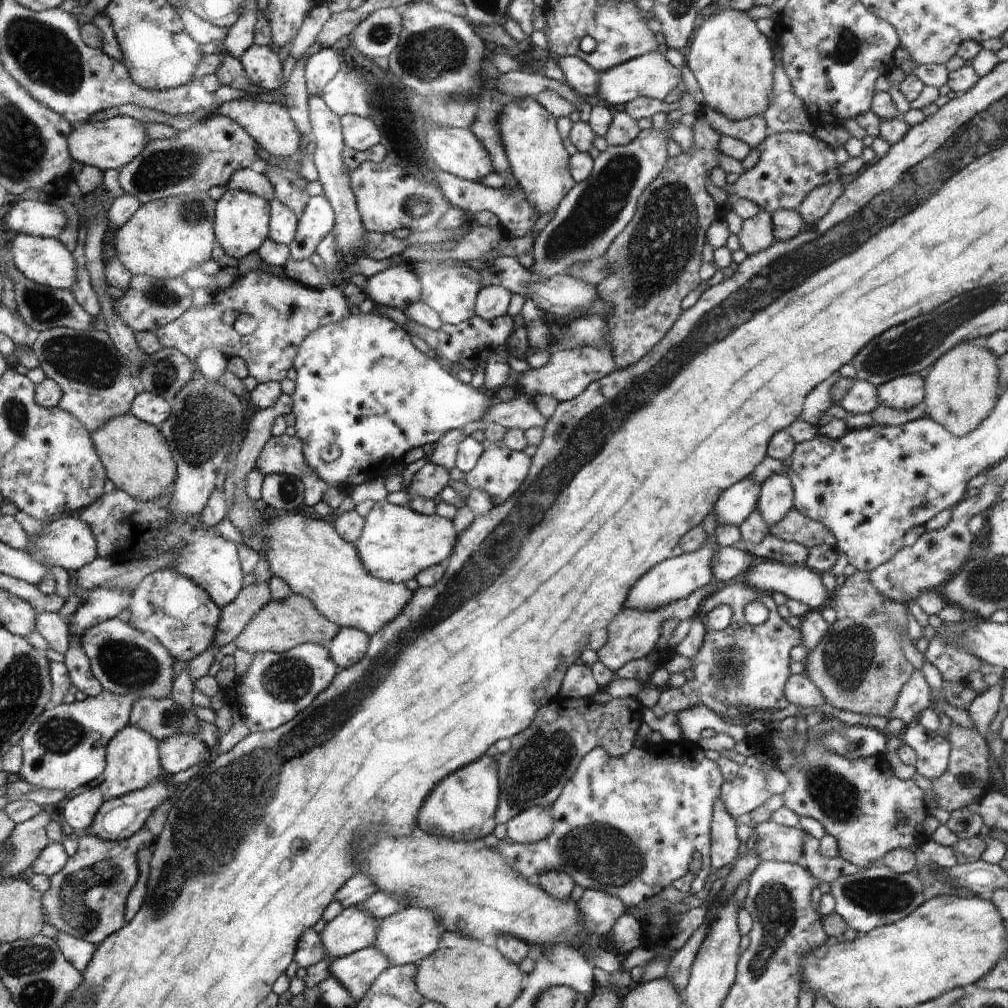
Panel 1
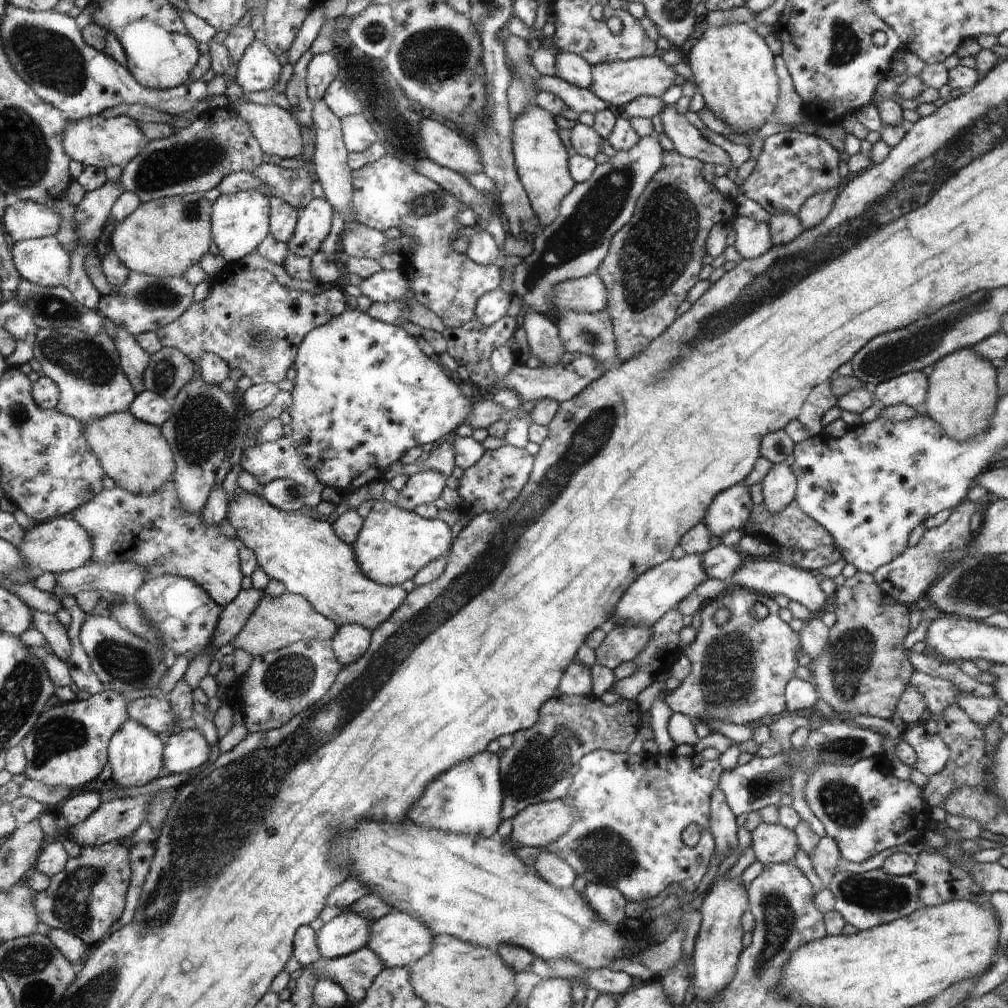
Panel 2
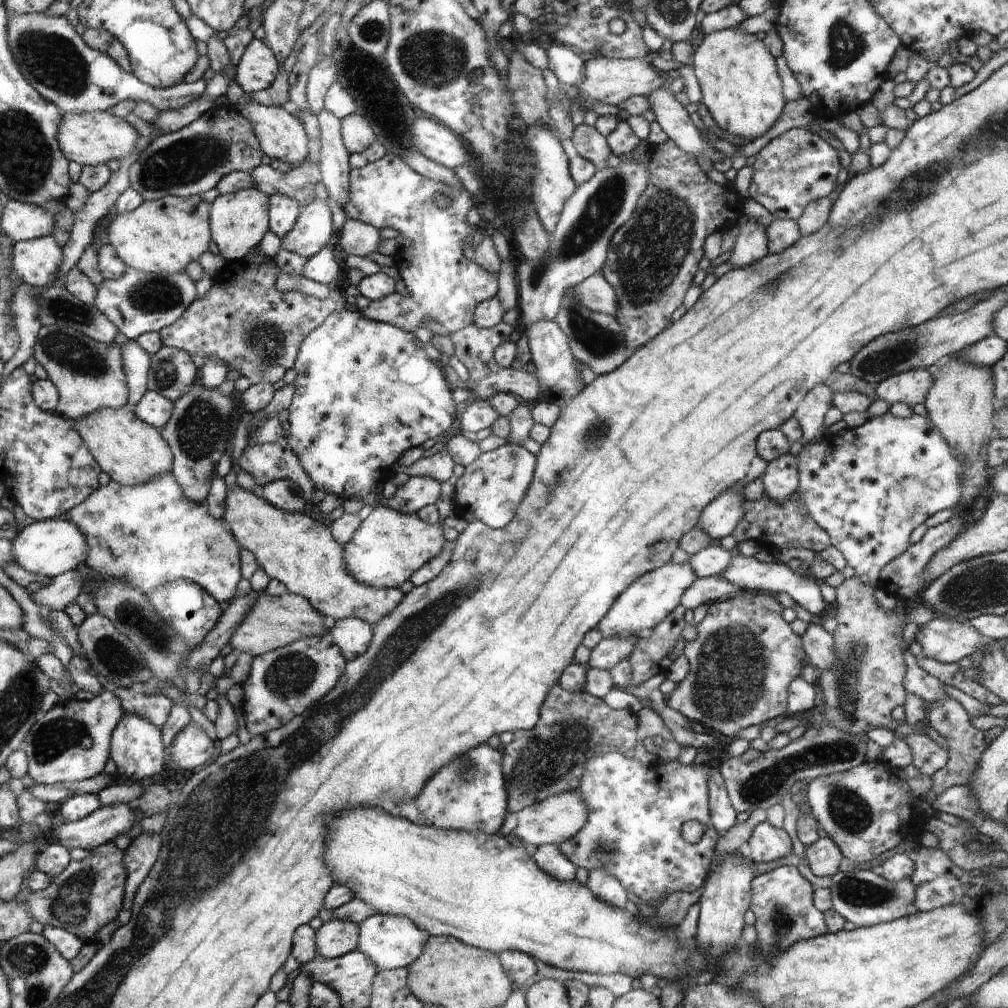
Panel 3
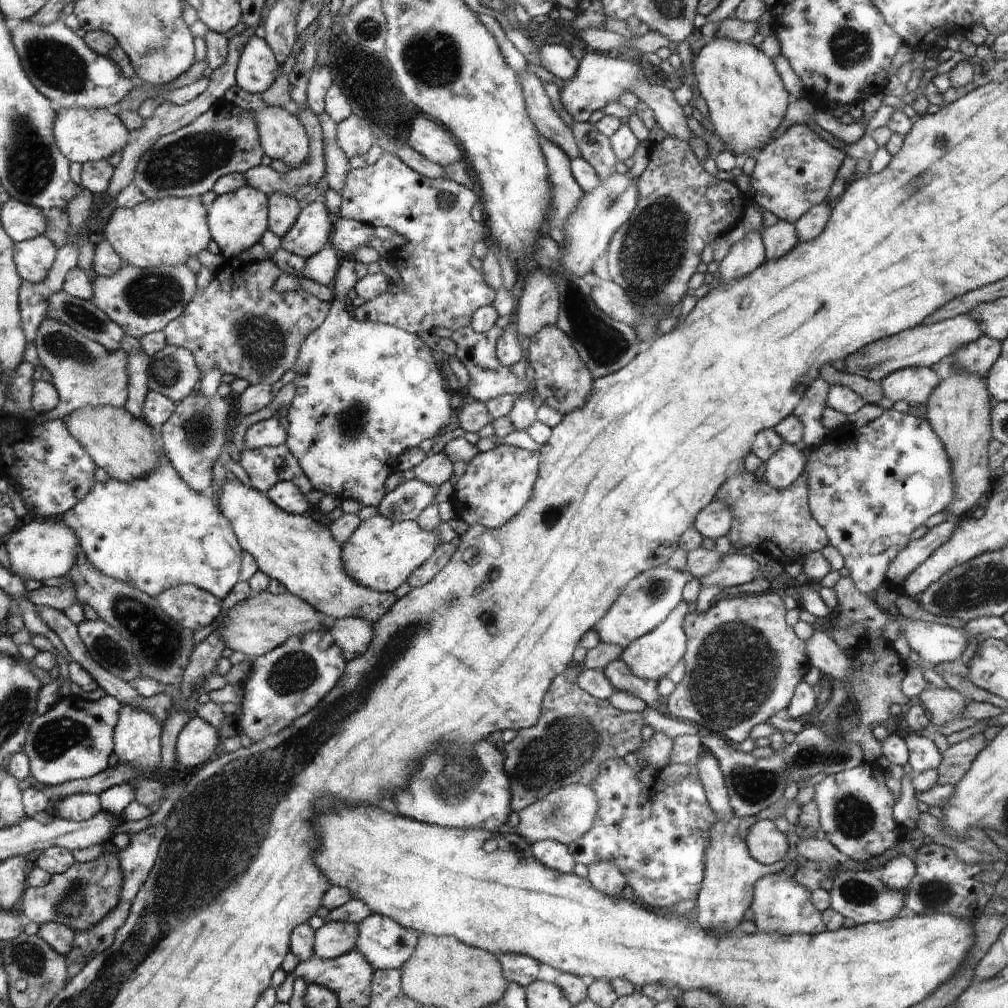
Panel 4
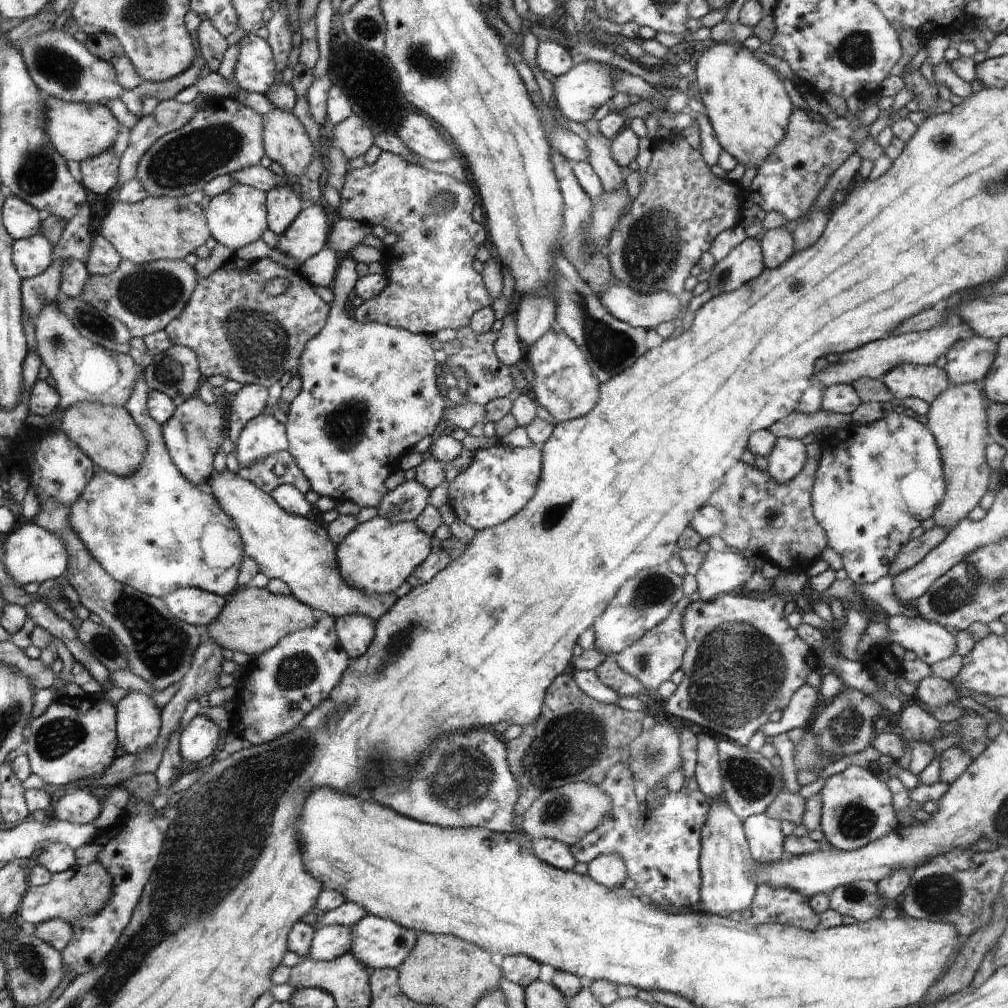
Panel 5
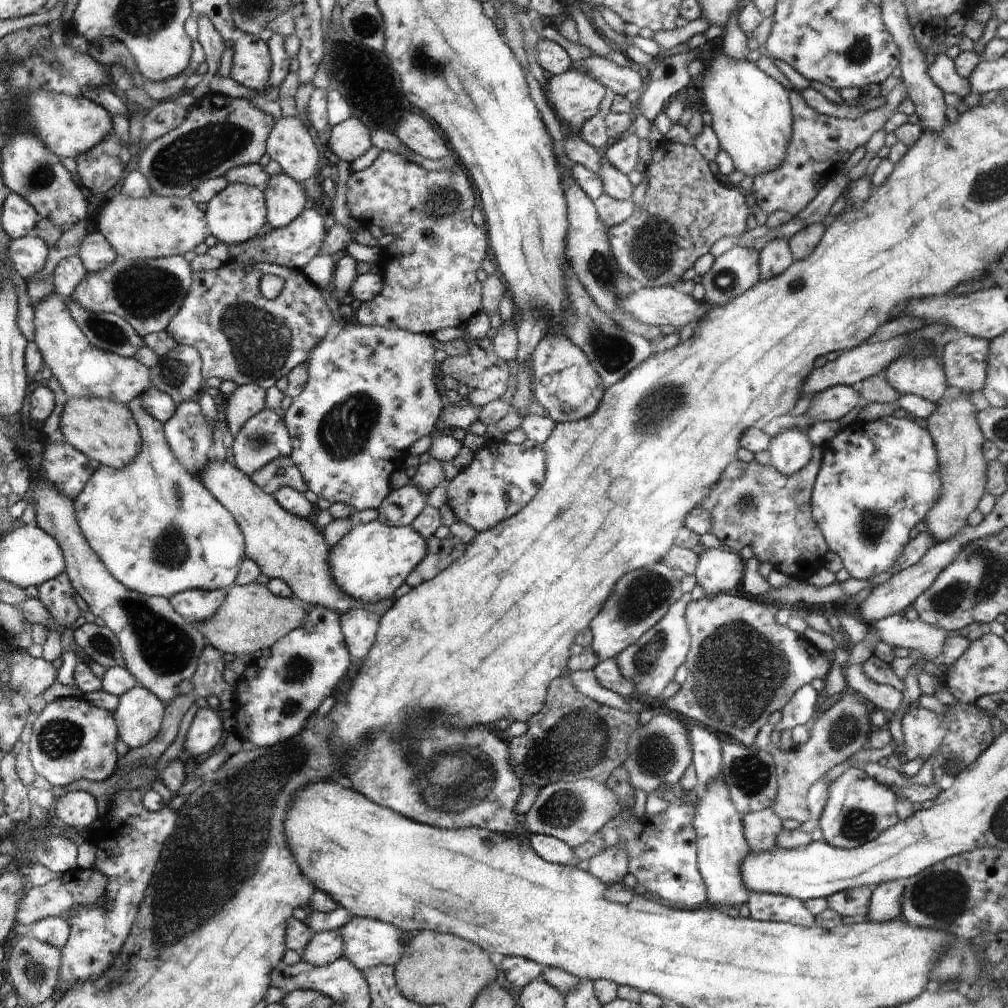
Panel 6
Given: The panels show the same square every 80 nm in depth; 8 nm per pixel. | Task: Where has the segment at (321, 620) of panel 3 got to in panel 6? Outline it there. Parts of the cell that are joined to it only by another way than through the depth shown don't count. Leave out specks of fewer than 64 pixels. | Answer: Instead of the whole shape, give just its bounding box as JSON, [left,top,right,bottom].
[196,581,306,657]

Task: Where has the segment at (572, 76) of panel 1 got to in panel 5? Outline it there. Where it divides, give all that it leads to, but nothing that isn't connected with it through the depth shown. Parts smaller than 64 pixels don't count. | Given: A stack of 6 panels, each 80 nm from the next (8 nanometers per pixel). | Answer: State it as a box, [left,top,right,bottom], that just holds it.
[536,42,574,78]

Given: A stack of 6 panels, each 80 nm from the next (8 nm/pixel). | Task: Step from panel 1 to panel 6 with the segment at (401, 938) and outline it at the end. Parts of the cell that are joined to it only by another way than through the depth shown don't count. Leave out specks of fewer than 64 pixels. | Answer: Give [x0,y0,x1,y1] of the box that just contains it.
[339,917,408,972]

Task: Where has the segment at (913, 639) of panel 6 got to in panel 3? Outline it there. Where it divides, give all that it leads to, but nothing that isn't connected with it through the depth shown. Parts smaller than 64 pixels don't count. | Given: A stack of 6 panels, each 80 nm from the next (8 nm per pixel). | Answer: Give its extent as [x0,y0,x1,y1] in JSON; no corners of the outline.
[915,618,994,663]

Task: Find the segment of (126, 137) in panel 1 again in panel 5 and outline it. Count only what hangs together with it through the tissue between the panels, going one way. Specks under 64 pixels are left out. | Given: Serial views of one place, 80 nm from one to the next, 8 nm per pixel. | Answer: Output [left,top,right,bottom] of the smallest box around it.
[45,101,120,162]

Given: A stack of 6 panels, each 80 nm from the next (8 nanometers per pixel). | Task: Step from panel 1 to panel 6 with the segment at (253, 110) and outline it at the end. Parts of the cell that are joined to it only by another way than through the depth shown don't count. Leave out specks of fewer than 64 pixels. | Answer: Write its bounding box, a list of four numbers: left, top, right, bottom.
[266,116,318,182]

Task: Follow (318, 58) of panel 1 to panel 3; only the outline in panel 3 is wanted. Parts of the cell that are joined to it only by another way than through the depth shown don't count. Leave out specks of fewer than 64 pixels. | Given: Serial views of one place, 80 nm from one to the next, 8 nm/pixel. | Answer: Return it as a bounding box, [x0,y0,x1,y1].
[306,57,337,115]

